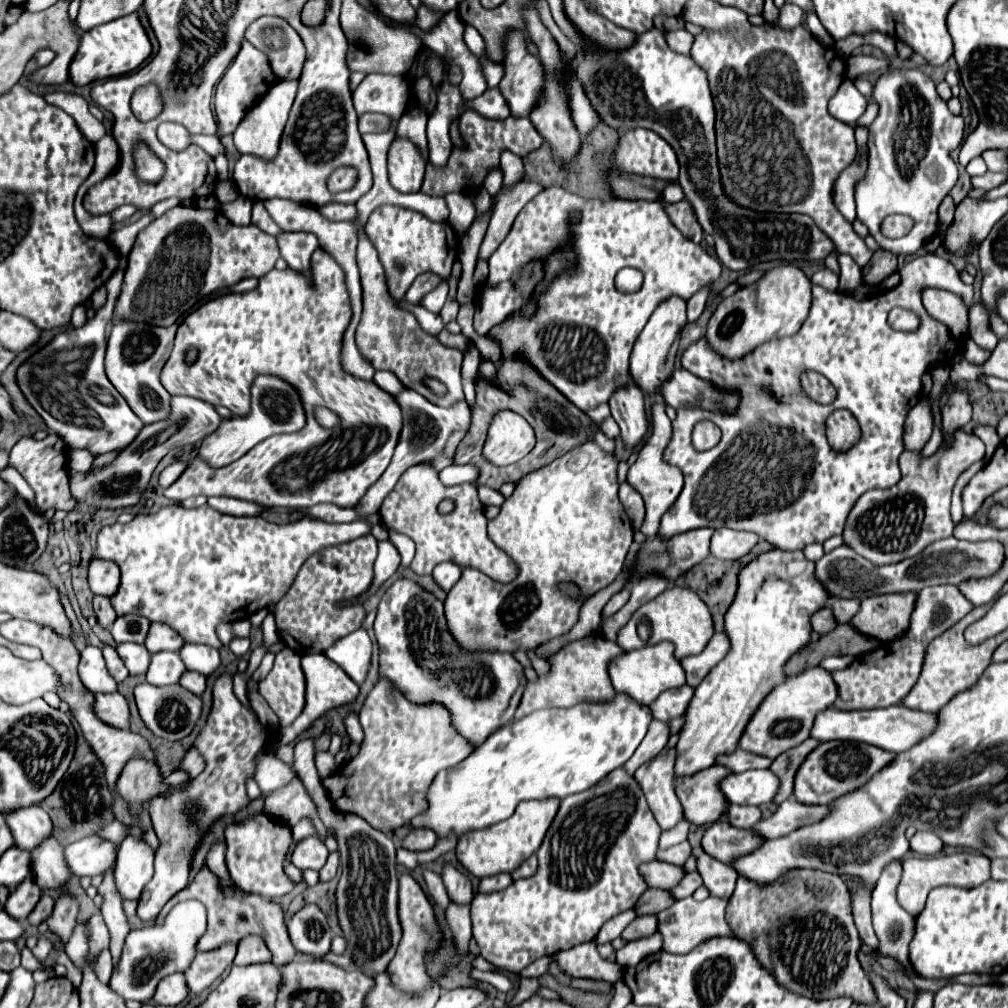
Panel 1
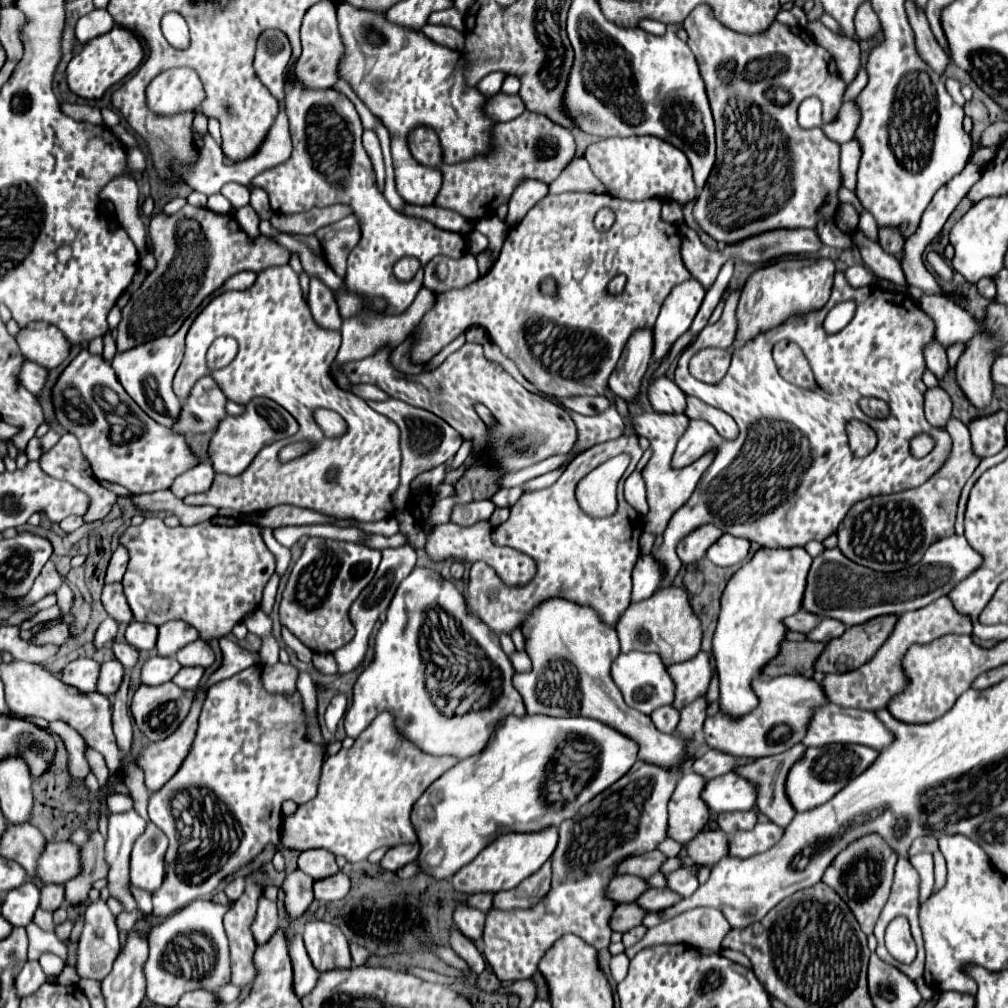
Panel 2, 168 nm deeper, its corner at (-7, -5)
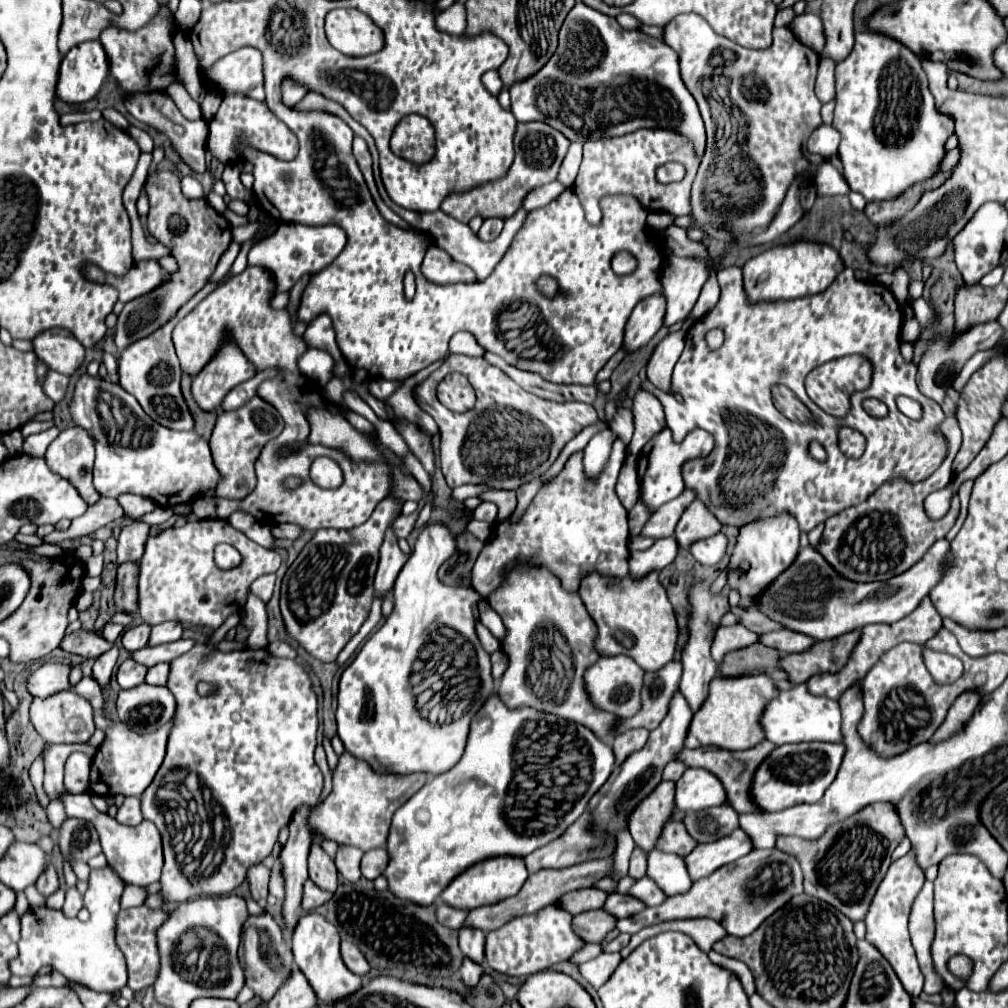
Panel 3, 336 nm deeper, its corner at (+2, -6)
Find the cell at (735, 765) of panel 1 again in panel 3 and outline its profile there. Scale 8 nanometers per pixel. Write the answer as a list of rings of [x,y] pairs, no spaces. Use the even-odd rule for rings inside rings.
[[[676,760],[676,762],[670,762],[670,766],[666,766],[666,770],[664,770],[664,780],[678,780],[678,778],[682,778],[682,774],[688,770],[688,766],[684,764],[684,762],[680,762],[680,760]]]

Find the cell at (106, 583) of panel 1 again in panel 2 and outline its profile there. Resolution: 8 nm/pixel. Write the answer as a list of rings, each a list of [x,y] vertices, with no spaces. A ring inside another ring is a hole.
[[[123,545],[117,547],[117,551],[113,553],[113,559],[109,563],[109,569],[107,569],[107,577],[105,577],[105,583],[113,583],[113,581],[121,581],[123,579],[123,573],[127,569],[127,549],[123,549]]]

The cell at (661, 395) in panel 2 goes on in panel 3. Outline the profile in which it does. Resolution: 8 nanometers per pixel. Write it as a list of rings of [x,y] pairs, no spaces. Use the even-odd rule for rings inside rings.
[[[642,388],[634,396],[632,414],[634,414],[636,430],[630,442],[630,456],[636,458],[644,448],[644,444],[666,426],[666,416],[664,416],[662,402],[652,392]]]

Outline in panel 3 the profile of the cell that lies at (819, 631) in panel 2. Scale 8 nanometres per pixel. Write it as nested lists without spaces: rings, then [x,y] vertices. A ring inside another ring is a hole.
[[[786,628],[770,632],[770,634],[760,634],[760,642],[780,650],[782,654],[786,654],[786,652],[806,652],[806,650],[810,650],[810,646],[816,644],[814,638],[800,634],[800,632],[794,632],[794,630],[786,630]]]

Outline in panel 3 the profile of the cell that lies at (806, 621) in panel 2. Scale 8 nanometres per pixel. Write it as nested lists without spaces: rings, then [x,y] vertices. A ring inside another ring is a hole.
[[[748,610],[746,614],[742,614],[742,624],[756,632],[756,634],[766,634],[766,632],[774,632],[774,630],[782,630],[780,622],[770,620],[766,614],[762,614],[760,610]]]

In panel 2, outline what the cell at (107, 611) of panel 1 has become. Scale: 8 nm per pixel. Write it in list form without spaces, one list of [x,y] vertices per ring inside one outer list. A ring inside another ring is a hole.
[[[117,581],[117,583],[111,583],[111,585],[105,585],[103,589],[103,595],[101,595],[101,601],[107,609],[107,613],[117,619],[119,623],[129,623],[133,621],[133,613],[127,605],[127,599],[123,597],[123,583]]]

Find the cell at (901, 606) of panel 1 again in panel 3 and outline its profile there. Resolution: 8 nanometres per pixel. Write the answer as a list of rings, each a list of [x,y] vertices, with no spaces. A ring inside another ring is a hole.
[[[860,630],[842,634],[834,640],[816,642],[806,652],[782,656],[782,666],[788,672],[792,684],[802,684],[818,672],[836,674],[848,664],[858,640],[860,640]]]

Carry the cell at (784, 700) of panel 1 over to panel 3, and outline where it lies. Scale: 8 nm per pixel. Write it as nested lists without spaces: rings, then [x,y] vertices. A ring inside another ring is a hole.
[[[766,674],[758,676],[716,676],[710,682],[710,692],[704,706],[694,714],[690,726],[690,738],[686,748],[696,750],[704,746],[716,746],[722,750],[750,750],[766,740],[762,730],[762,714],[768,702],[776,696],[778,688]]]

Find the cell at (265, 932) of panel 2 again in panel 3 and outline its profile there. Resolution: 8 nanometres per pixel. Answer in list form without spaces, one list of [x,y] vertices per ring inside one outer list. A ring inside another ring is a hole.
[[[254,866],[254,870],[250,870],[250,874],[248,874],[250,894],[260,904],[260,908],[266,908],[268,880],[270,880],[270,870],[266,866]]]

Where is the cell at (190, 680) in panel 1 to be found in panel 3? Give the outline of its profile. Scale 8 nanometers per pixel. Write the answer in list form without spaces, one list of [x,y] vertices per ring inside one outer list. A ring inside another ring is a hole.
[[[158,664],[148,670],[146,682],[154,686],[166,686],[168,684],[168,674],[170,674],[170,664]]]

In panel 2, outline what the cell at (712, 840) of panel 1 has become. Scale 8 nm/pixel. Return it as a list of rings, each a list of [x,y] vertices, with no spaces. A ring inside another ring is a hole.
[[[719,829],[701,831],[695,839],[685,843],[683,847],[695,863],[713,867],[719,859],[727,857],[727,835]]]

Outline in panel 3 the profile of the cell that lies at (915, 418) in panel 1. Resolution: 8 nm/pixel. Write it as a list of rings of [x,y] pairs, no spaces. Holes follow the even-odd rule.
[[[988,322],[988,324],[982,324],[982,326],[970,328],[970,332],[954,338],[950,344],[946,344],[946,342],[936,342],[936,344],[932,344],[932,346],[926,350],[926,354],[922,356],[920,364],[918,364],[916,382],[918,382],[920,392],[922,392],[926,398],[942,404],[942,402],[944,402],[944,396],[946,396],[946,386],[954,380],[956,370],[962,370],[962,366],[966,364],[966,360],[968,360],[974,352],[978,352],[978,350],[988,350],[988,348],[992,348],[994,344],[998,344],[998,342],[1002,340],[1002,336],[1004,336],[1002,326],[1000,326],[998,322]]]

